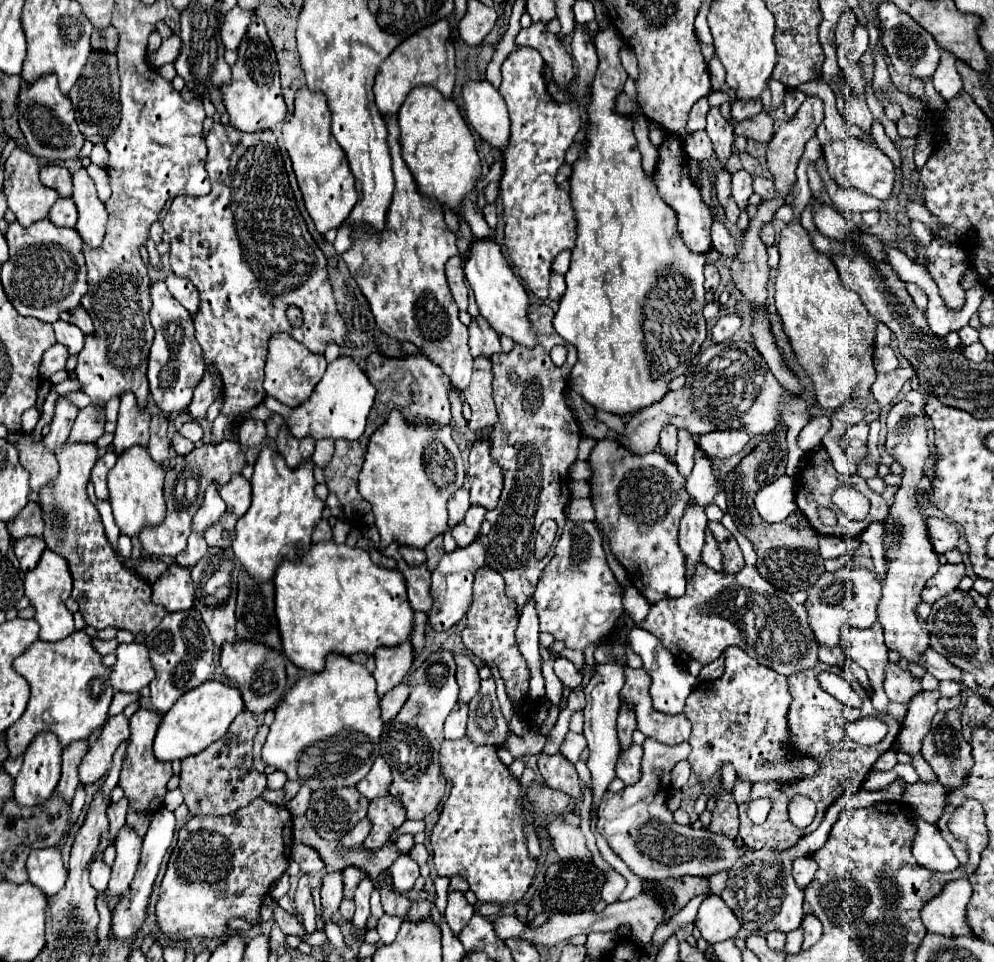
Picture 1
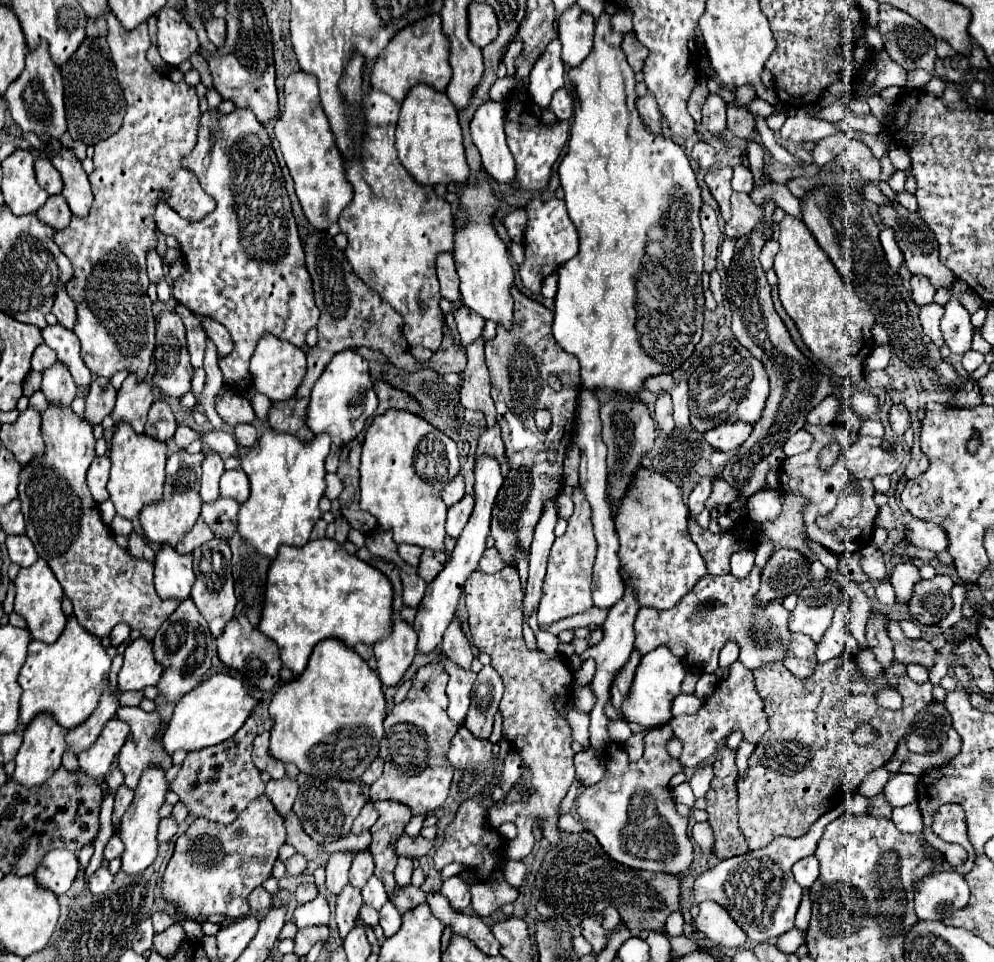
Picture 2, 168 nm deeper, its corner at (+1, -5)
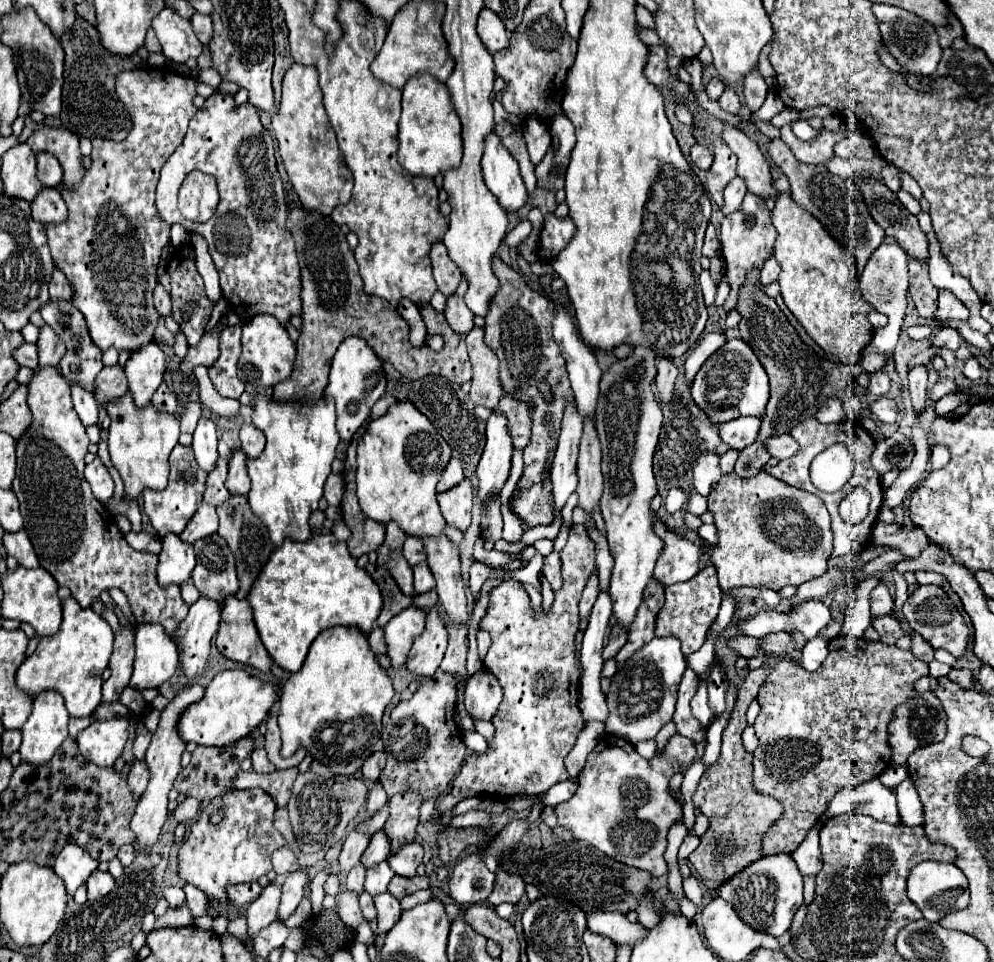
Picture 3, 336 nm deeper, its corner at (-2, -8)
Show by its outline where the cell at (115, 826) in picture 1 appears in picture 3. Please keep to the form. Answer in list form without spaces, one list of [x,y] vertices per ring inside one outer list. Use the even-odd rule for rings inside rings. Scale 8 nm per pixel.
[[[135,761],[129,775],[127,775],[127,783],[129,783],[129,789],[135,797],[139,797],[143,793],[143,789],[147,787],[147,763],[145,761]]]

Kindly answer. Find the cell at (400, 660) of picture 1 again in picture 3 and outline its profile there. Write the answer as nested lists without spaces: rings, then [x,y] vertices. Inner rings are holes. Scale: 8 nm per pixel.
[[[415,605],[403,609],[403,613],[393,617],[383,627],[387,657],[393,669],[405,667],[413,639],[423,633],[423,627],[425,627],[425,611],[417,609]]]

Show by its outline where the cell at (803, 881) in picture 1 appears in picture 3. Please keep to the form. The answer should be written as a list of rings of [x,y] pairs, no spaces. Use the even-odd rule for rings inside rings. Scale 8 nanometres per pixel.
[[[813,827],[805,841],[791,853],[801,875],[817,875],[821,871],[821,849],[819,849],[819,827]]]

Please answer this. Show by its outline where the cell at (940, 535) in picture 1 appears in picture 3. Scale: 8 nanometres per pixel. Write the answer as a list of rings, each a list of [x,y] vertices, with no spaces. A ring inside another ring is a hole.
[[[877,521],[871,531],[871,545],[887,545],[889,549],[899,549],[907,557],[919,557],[923,549],[929,547],[929,537],[921,527],[905,529],[897,523],[881,523]]]

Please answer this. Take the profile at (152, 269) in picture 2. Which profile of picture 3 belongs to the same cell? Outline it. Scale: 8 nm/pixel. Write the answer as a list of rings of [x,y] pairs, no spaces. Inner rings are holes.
[[[159,283],[157,287],[155,287],[155,291],[153,291],[153,301],[155,301],[155,307],[157,307],[157,311],[159,311],[159,315],[169,315],[171,313],[171,299],[169,299],[169,293],[167,293],[167,289]]]

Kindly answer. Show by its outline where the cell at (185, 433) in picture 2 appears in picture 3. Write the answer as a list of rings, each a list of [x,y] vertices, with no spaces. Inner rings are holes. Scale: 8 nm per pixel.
[[[185,403],[181,413],[181,433],[193,433],[201,417],[201,403]]]

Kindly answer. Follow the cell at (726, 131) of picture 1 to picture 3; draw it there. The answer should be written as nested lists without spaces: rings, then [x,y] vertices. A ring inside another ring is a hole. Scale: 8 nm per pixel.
[[[717,77],[709,79],[709,83],[707,83],[707,95],[709,95],[709,99],[719,101],[719,95],[723,93],[723,89],[725,89],[725,85],[721,83],[721,79],[717,79]]]

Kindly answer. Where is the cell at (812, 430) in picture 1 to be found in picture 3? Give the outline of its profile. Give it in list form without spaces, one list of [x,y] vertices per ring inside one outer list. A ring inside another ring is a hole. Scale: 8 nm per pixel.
[[[779,435],[767,441],[767,451],[777,459],[789,459],[795,453],[799,453],[799,449],[799,443],[791,435]]]

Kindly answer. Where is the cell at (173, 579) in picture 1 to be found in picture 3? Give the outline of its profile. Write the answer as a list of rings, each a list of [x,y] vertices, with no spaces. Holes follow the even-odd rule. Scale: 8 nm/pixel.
[[[179,537],[163,539],[163,549],[159,553],[159,565],[157,565],[157,581],[161,587],[169,585],[181,587],[185,581],[191,579],[195,565],[197,561],[193,545],[179,541]]]

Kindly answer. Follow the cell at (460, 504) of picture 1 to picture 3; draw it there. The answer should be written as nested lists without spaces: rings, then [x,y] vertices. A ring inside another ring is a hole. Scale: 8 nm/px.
[[[451,459],[451,465],[447,465],[447,469],[443,471],[443,477],[439,479],[437,493],[445,493],[445,491],[453,489],[453,487],[459,485],[463,479],[465,479],[465,475],[463,475],[463,467],[461,467],[459,459]]]

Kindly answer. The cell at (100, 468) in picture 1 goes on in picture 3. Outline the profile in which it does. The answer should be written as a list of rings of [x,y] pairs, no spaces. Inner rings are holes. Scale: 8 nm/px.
[[[95,457],[87,467],[85,467],[85,479],[89,481],[93,495],[105,505],[111,495],[113,495],[113,479],[107,471],[107,467],[103,465],[103,461],[99,457]]]

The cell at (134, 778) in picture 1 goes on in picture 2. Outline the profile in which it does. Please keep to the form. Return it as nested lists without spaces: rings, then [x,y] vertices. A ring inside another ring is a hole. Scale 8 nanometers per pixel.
[[[120,706],[116,710],[116,718],[124,720],[130,726],[130,734],[118,754],[118,768],[124,772],[124,782],[128,788],[136,788],[136,782],[140,780],[142,770],[146,770],[148,766],[160,766],[160,768],[170,768],[172,766],[172,758],[164,752],[162,742],[158,740],[158,730],[160,730],[160,716],[158,712],[144,712],[140,708],[128,708],[128,706]]]

